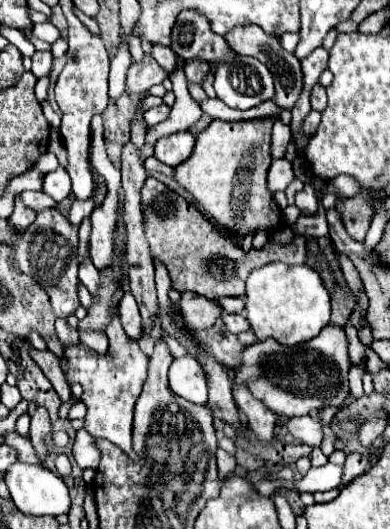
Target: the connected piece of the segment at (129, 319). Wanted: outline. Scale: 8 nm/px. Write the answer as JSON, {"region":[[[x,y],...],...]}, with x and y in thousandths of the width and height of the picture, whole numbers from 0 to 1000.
{"region":[[[323,548],[313,567],[308,567],[303,597],[308,597],[308,609],[318,616],[318,628],[333,639],[359,639],[364,635],[364,605],[359,605],[354,575],[349,575],[349,563],[344,563],[344,556],[333,548]]]}

